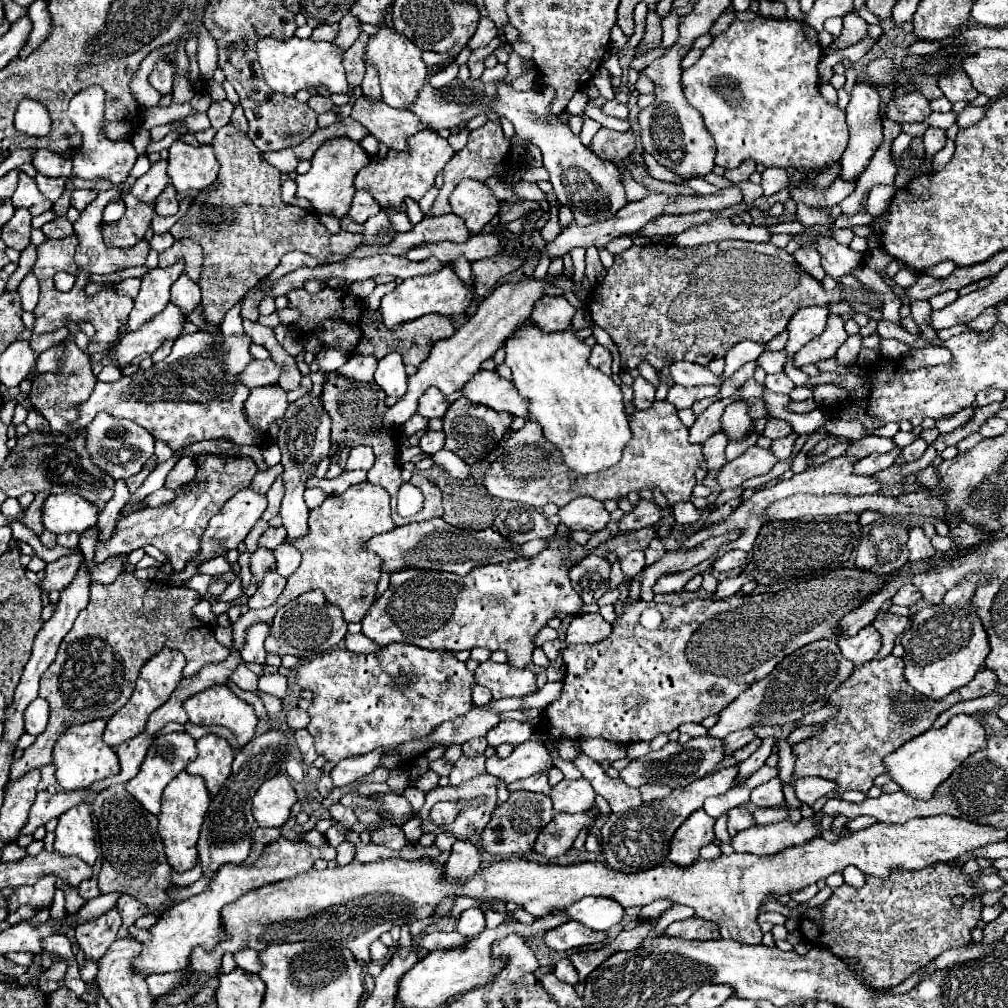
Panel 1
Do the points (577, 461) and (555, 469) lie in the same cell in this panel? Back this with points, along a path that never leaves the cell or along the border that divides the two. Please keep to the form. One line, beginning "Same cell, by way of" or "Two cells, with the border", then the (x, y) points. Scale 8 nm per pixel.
Two cells, with the border (557, 448), (561, 453), (561, 460), (564, 462), (564, 465), (568, 466), (568, 469), (572, 469), (573, 472), (581, 473), (585, 476), (592, 475)

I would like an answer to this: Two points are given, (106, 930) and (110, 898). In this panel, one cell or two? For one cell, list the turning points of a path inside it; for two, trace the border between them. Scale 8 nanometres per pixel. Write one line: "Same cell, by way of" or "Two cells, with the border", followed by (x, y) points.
Two cells, with the border (76, 924), (97, 919), (100, 915), (104, 915), (106, 911), (112, 909), (112, 907), (117, 907)

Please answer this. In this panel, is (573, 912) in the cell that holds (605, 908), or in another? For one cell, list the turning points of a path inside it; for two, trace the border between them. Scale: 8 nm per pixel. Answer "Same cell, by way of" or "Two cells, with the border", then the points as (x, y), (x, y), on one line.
Same cell, by way of (588, 914)

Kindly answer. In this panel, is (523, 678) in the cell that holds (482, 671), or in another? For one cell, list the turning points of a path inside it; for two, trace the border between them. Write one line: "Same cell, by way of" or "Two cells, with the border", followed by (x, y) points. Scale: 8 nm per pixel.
Same cell, by way of (502, 676)

